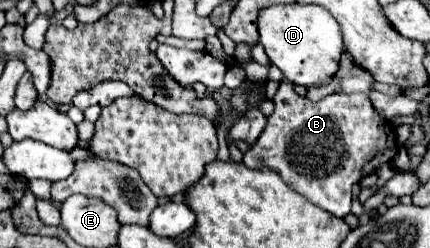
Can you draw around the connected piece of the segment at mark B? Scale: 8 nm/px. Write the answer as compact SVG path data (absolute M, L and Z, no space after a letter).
M287 79L279 83L279 91L273 97L275 111L267 121L267 127L259 135L257 143L245 153L243 163L249 169L263 169L269 167L281 175L281 179L299 195L303 195L313 205L329 211L335 217L345 217L351 213L351 189L359 183L365 175L375 173L381 165L387 165L397 155L397 139L395 129L387 119L379 113L375 117L375 109L365 93L351 93L351 95L329 95L317 103L309 101L307 97L299 95L293 89L293 83Z

